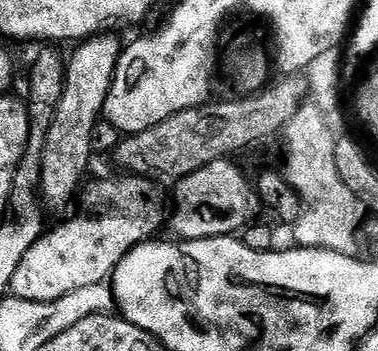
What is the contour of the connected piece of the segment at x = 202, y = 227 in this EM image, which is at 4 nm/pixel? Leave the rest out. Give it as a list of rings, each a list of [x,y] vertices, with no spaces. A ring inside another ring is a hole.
[[[233,159],[217,160],[192,174],[181,177],[172,192],[172,215],[168,228],[180,240],[203,240],[217,236],[234,236],[259,219],[260,201],[257,187],[234,165]]]

